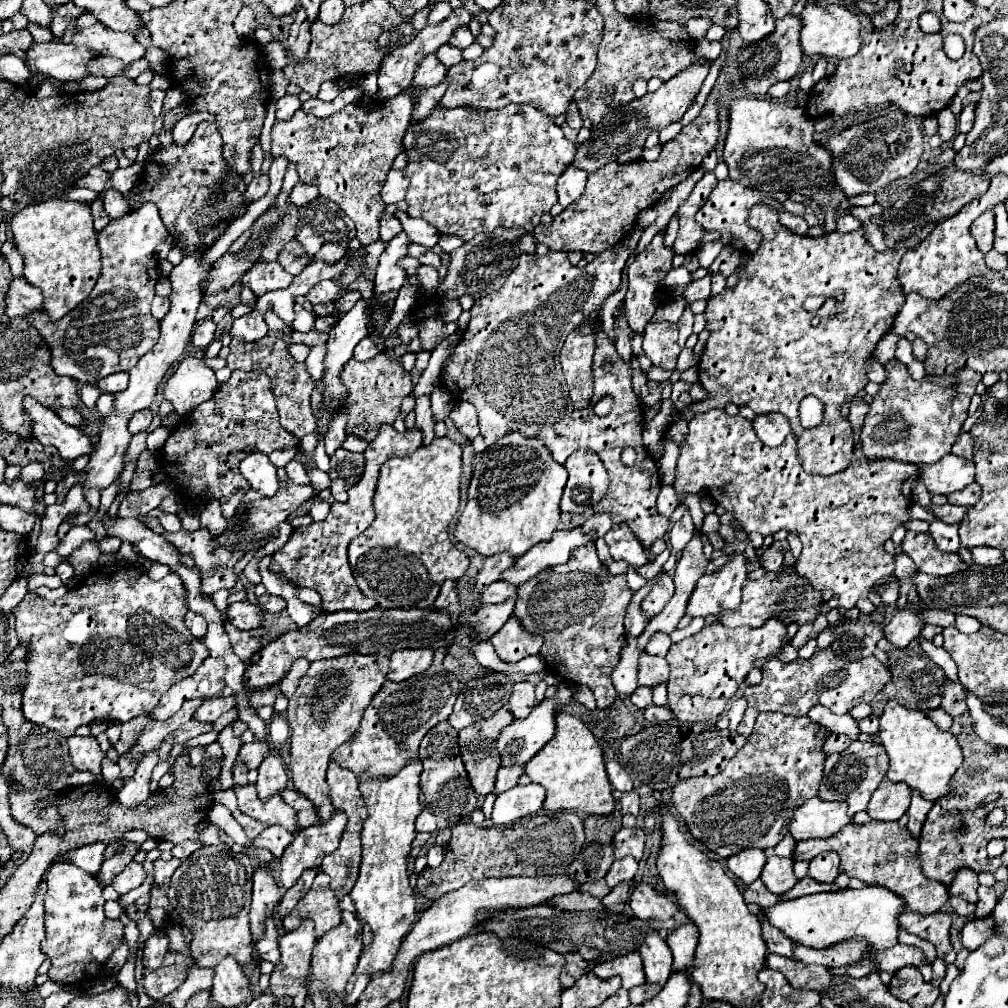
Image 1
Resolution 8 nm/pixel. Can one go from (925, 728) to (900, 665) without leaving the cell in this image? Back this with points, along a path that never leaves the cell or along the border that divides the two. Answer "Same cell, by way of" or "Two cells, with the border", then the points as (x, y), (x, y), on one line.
Two cells, with the border (879, 717), (882, 716), (885, 705), (890, 700), (895, 700), (896, 702), (903, 704), (906, 708), (924, 712)

